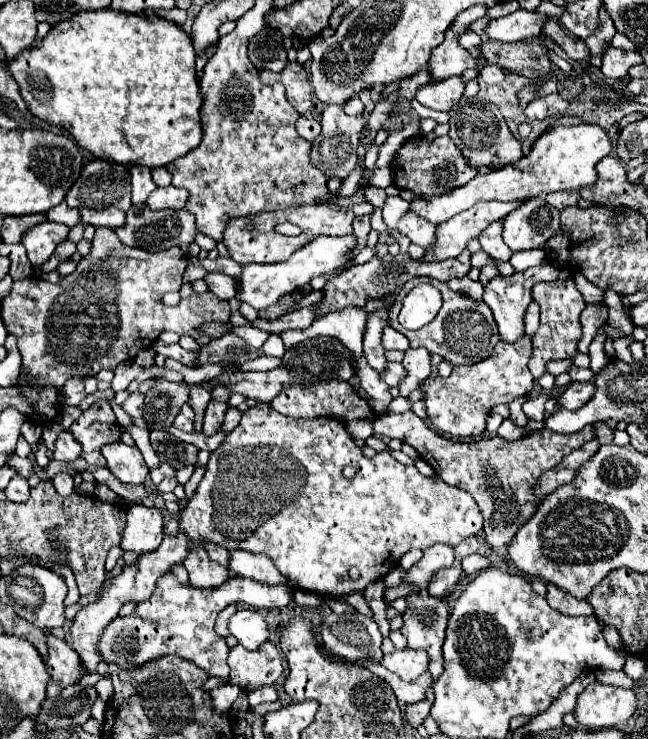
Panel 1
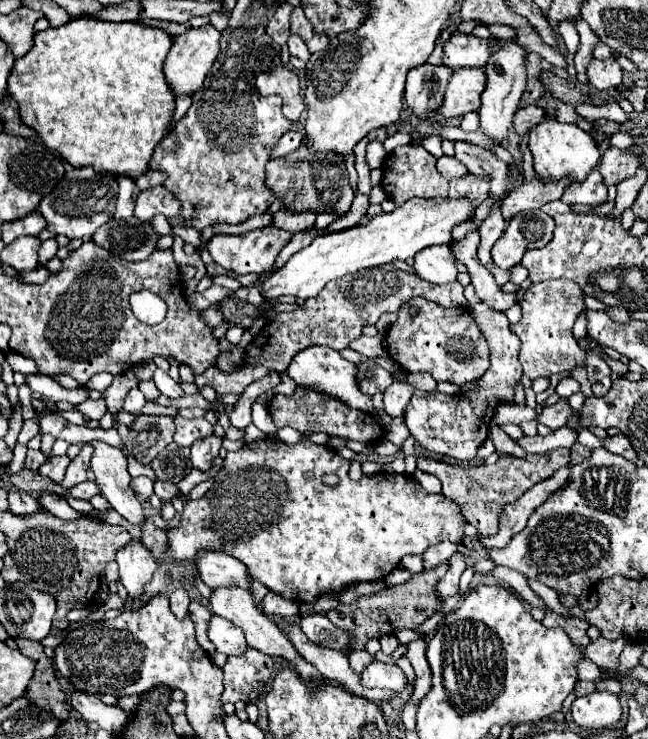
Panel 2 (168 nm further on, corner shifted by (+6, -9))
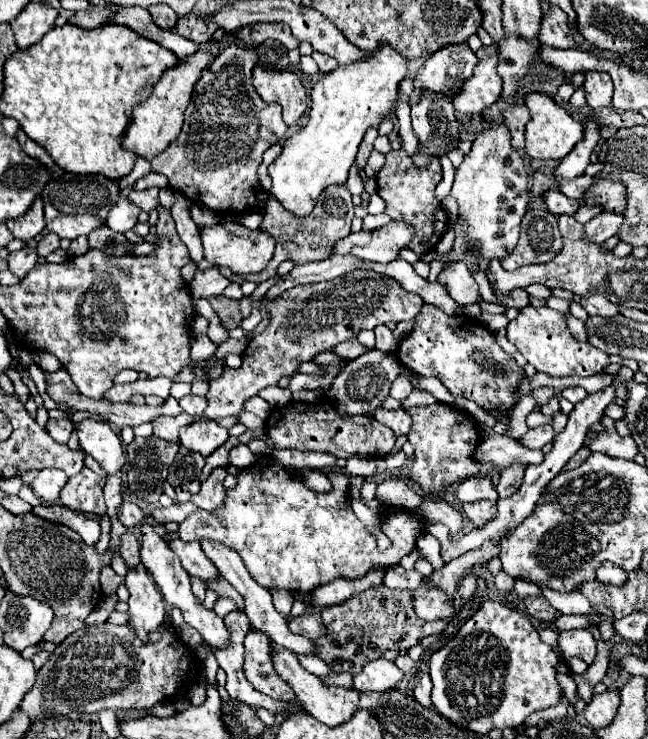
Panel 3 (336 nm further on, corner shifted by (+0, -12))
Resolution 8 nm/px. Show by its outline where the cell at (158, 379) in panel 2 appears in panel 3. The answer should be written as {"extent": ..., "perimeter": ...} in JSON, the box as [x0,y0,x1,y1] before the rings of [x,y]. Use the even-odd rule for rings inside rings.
{"extent":[179,394,207,416],"perimeter":[[[193,394],[183,396],[183,398],[179,400],[179,404],[181,404],[181,408],[183,408],[187,414],[191,414],[191,416],[201,416],[203,410],[207,408],[207,400],[205,400],[203,396],[193,396]]]}

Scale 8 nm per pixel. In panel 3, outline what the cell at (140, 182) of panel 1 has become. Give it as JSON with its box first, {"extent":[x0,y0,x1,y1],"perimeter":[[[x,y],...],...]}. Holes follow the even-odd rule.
{"extent":[107,186,139,232],"perimeter":[[[127,186],[121,190],[119,202],[111,208],[109,218],[107,218],[107,226],[115,232],[129,232],[133,230],[133,226],[137,224],[137,216],[139,216],[139,208],[129,200],[129,192],[133,190],[133,186]]]}

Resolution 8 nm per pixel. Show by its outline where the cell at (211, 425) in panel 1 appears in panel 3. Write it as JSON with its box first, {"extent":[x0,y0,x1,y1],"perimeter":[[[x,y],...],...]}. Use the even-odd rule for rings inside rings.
{"extent":[191,466,227,512],"perimeter":[[[227,466],[215,468],[209,474],[209,478],[201,484],[201,490],[195,496],[191,496],[191,502],[197,508],[209,510],[209,512],[213,512],[217,506],[221,506],[225,500],[225,488],[223,488],[225,476],[227,476]]]}

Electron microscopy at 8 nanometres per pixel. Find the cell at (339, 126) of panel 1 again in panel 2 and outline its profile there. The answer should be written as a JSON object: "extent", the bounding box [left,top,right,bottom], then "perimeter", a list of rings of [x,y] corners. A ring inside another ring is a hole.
{"extent":[267,147,353,217],"perimeter":[[[299,147],[295,153],[267,163],[267,185],[277,199],[285,201],[285,209],[295,213],[335,213],[343,217],[351,209],[353,189],[349,187],[349,173],[345,169],[345,159],[335,153],[309,153],[305,147]]]}

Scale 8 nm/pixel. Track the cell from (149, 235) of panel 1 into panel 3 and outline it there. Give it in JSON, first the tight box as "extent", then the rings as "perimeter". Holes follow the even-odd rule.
{"extent":[89,224,135,256],"perimeter":[[[105,224],[97,232],[89,234],[89,246],[97,248],[97,250],[103,250],[105,254],[111,254],[111,256],[129,256],[129,252],[135,246],[135,242],[129,242],[125,238],[125,234],[113,232]]]}

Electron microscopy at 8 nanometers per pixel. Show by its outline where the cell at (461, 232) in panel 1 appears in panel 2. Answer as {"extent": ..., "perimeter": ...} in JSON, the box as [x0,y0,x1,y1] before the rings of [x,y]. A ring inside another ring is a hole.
{"extent":[501,179,569,219],"perimeter":[[[537,179],[523,183],[503,199],[501,213],[505,219],[511,219],[519,211],[541,209],[545,203],[561,199],[567,185],[569,181],[537,181]]]}

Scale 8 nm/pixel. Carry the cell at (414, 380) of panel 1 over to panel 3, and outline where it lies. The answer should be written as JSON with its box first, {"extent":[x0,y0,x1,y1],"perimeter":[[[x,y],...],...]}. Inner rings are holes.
{"extent":[373,407,411,436],"perimeter":[[[378,407],[373,416],[383,422],[385,426],[389,426],[395,436],[401,436],[401,434],[407,434],[409,432],[409,426],[411,426],[411,416],[405,408],[397,408],[397,410],[386,410],[383,407]]]}

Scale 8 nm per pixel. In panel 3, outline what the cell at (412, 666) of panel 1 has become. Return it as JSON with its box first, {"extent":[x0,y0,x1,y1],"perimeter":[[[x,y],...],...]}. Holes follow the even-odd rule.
{"extent":[353,658,403,692],"perimeter":[[[377,658],[369,662],[355,678],[353,688],[359,692],[387,692],[403,680],[403,672],[389,660]]]}

